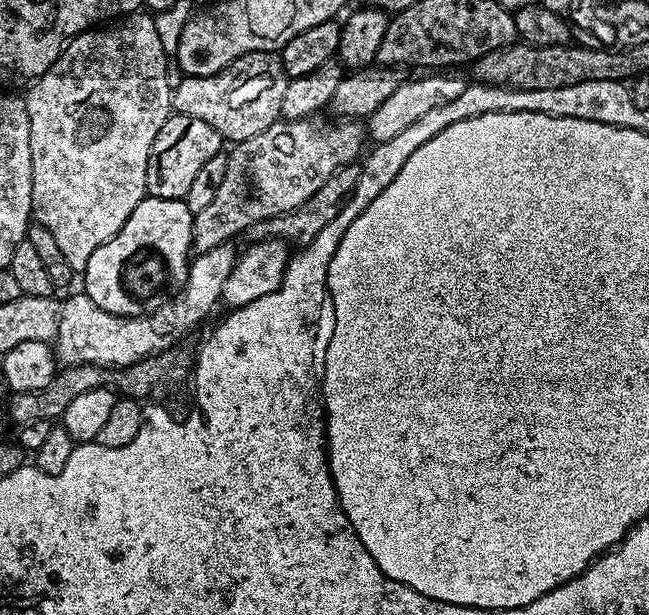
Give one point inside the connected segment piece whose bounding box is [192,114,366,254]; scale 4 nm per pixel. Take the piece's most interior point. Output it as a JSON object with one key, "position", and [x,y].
{"position":[274,172]}

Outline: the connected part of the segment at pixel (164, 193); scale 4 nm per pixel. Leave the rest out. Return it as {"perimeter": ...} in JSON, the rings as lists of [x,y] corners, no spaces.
{"perimeter":[[[173,114],[166,122],[162,122],[162,130],[154,138],[154,146],[150,146],[150,158],[146,166],[146,186],[148,196],[157,196],[163,200],[183,200],[194,182],[194,177],[210,158],[221,155],[222,138],[214,126],[202,122],[202,118],[190,118]]]}

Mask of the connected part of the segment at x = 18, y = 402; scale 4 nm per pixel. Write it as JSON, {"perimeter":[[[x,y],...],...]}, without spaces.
{"perimeter":[[[184,346],[168,348],[156,356],[148,356],[144,360],[134,362],[125,368],[113,371],[111,368],[99,368],[96,364],[71,364],[59,369],[50,386],[42,386],[42,390],[26,390],[11,393],[12,401],[8,404],[8,416],[16,426],[30,422],[50,420],[59,421],[63,417],[66,406],[78,398],[78,394],[86,394],[86,390],[111,386],[117,393],[128,398],[145,398],[155,392],[172,392],[179,384],[184,384],[194,372],[194,356]]]}

